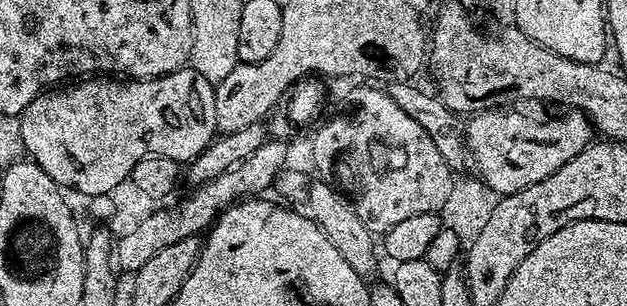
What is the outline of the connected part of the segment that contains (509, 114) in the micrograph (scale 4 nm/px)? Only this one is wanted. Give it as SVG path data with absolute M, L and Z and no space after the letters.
M497 108L497 109L488 109L480 111L469 117L469 120L465 123L465 143L467 147L467 153L469 159L471 160L472 166L474 166L477 171L477 177L485 182L485 184L494 190L496 193L501 196L516 193L522 191L524 188L528 188L528 184L536 184L540 180L544 180L544 176L552 176L552 172L556 172L567 162L572 160L572 156L576 156L584 147L589 146L592 139L595 137L596 131L589 118L580 110L573 108L567 109L565 112L562 112L562 115L559 118L533 118L530 114L524 114L522 112L514 112L512 108Z

